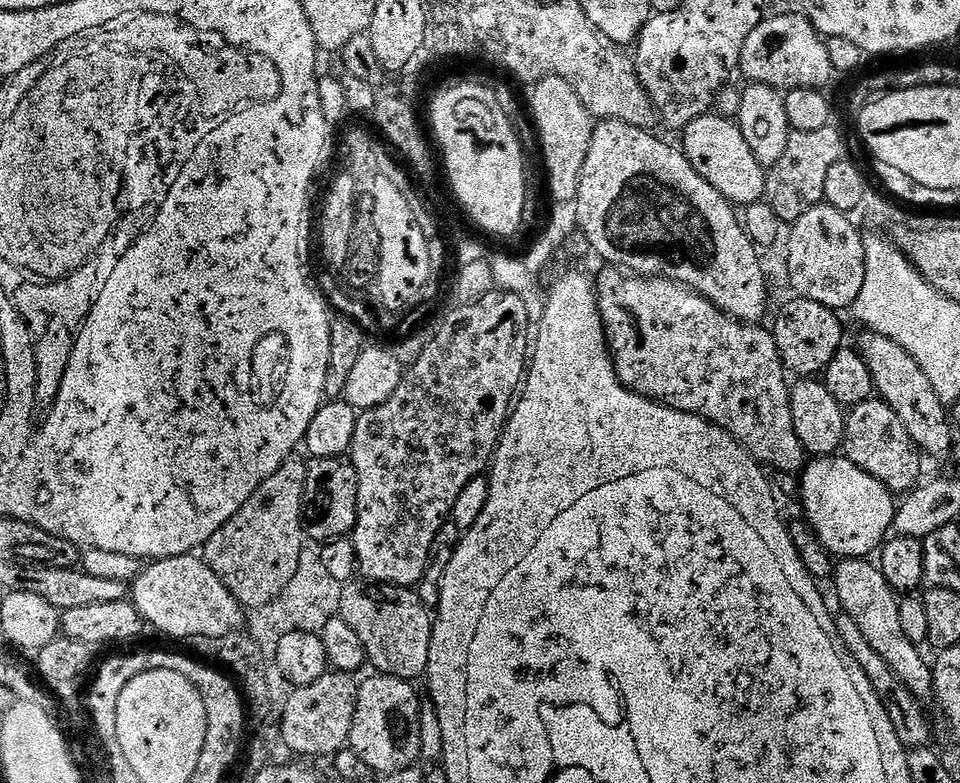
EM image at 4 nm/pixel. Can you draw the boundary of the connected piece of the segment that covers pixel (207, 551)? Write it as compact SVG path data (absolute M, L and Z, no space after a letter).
M288 458L280 465L279 470L270 474L258 487L253 490L248 499L227 517L203 541L202 559L205 564L218 574L218 578L234 594L234 598L241 606L248 610L255 610L262 603L270 602L279 594L286 582L294 576L299 564L299 552L306 543L302 510L302 486L306 478L307 463L302 459Z

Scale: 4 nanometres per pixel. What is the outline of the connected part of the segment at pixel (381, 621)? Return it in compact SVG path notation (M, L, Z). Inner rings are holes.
M348 582L341 587L338 616L354 630L364 647L367 663L373 664L377 673L385 676L397 676L403 680L419 681L428 670L430 658L430 638L434 619L430 608L420 601L420 596L412 588L403 588L397 584L377 584L375 582Z

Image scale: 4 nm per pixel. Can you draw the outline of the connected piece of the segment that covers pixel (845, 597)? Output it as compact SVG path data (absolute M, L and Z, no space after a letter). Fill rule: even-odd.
M844 558L836 568L836 596L840 599L840 608L862 630L862 638L874 646L874 650L890 666L890 670L906 685L921 702L933 699L932 686L933 669L928 668L926 661L920 657L921 649L913 644L910 638L902 631L902 622L898 618L900 600L893 591L879 567L868 558Z

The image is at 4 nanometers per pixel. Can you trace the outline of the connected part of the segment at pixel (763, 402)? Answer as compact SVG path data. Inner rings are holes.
M604 266L594 283L604 336L608 339L608 353L612 355L616 376L625 386L647 400L656 400L717 424L769 469L793 474L803 469L806 453L794 430L790 384L784 381L786 369L773 333L767 327L735 320L693 288L664 276L641 276L619 266Z

